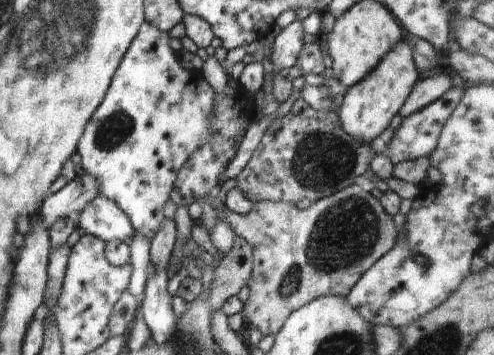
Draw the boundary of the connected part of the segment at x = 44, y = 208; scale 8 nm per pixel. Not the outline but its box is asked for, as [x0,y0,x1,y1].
[38,174,100,227]

